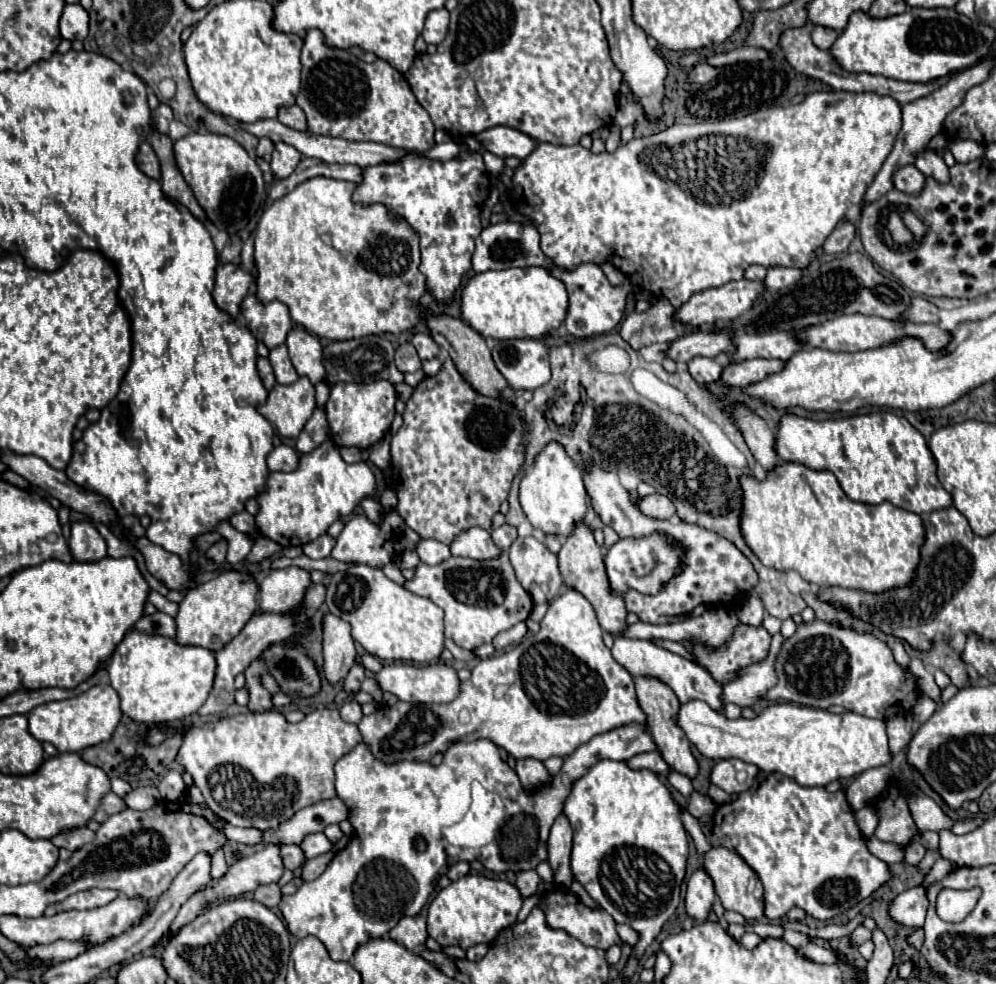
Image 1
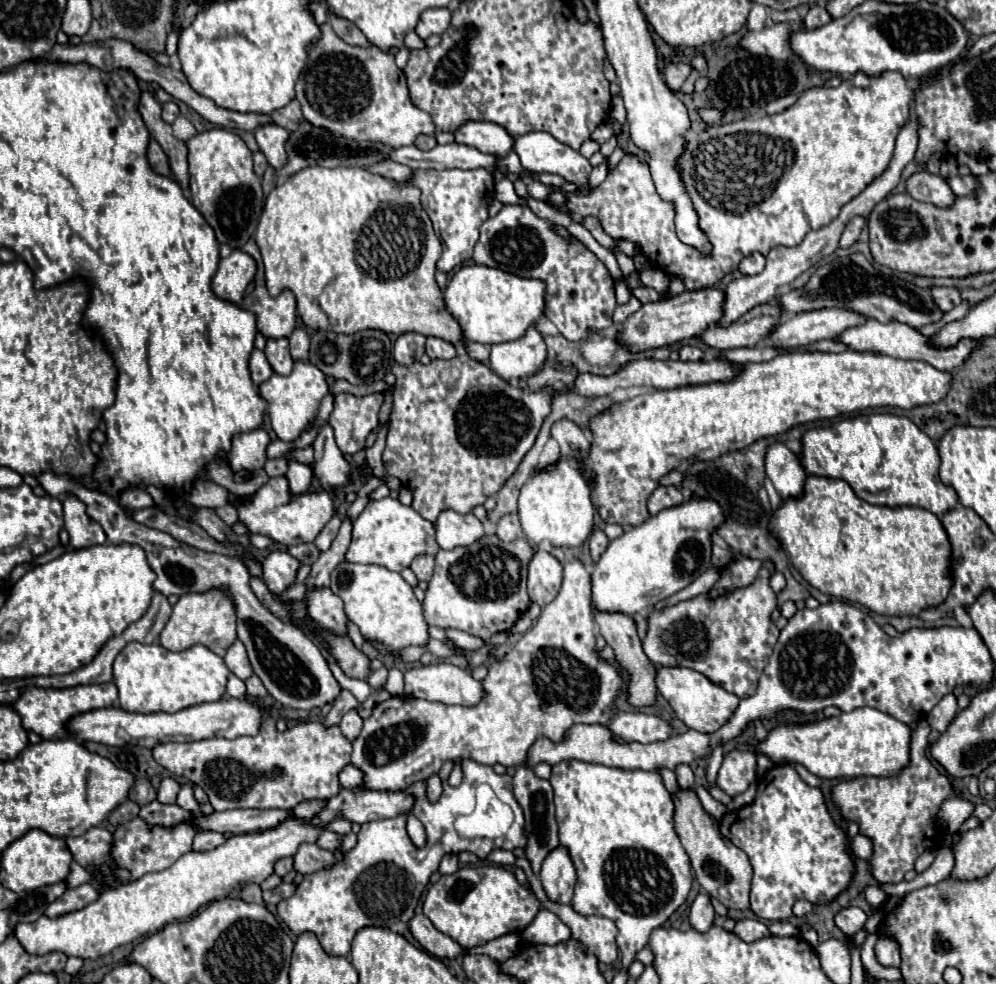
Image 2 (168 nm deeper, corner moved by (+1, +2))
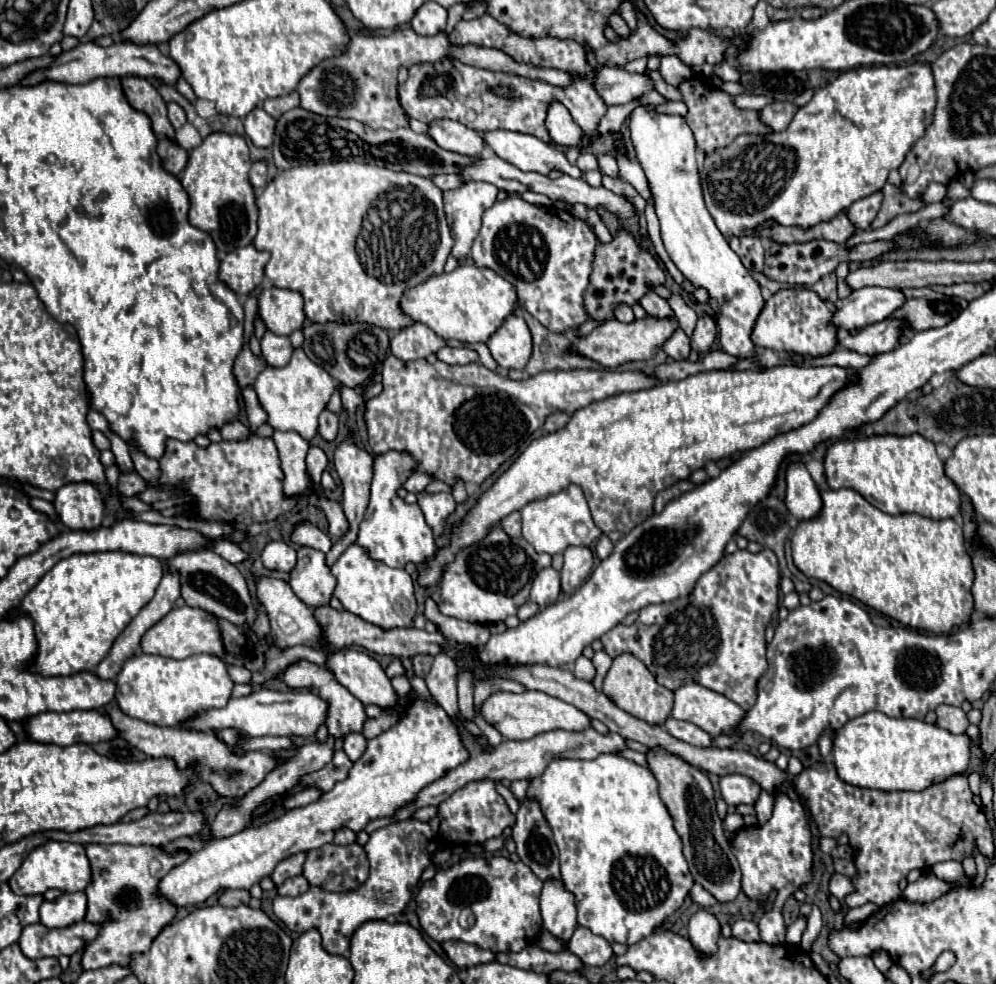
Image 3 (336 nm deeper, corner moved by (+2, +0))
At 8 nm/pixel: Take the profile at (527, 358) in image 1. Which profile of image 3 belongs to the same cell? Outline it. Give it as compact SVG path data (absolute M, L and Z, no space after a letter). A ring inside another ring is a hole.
M511 316L505 324L487 340L487 348L499 368L523 370L531 358L533 338L521 316Z

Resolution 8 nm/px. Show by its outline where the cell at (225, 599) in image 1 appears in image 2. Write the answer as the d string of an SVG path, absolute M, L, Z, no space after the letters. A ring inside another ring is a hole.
M212 590L204 594L184 594L180 600L174 604L172 616L166 622L164 630L160 632L160 646L164 646L170 652L182 652L188 650L190 646L204 644L210 648L214 654L224 656L228 646L236 640L236 612L232 598L226 592Z

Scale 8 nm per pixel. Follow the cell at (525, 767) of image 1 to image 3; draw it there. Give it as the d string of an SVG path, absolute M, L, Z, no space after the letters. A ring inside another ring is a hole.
M523 798L515 816L513 842L521 862L529 866L539 880L559 878L559 850L539 802L535 802L535 798Z

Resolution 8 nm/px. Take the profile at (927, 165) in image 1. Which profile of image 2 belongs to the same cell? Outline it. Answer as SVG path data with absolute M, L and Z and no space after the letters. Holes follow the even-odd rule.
M970 174L970 176L954 176L954 178L948 180L948 184L950 184L950 188L954 190L956 196L970 196L980 186L978 176L974 176L974 174Z

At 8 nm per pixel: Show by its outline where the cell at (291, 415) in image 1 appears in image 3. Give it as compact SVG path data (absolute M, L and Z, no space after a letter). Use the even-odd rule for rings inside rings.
M297 348L287 366L267 366L257 376L253 388L257 392L259 404L267 412L267 422L275 430L295 430L297 434L301 434L301 438L311 440L317 434L317 418L335 392L335 380L321 366L311 362L301 348Z

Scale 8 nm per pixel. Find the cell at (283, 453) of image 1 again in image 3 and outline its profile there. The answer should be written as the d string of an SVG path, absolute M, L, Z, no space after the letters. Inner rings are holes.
M311 446L309 454L307 454L307 468L309 468L309 472L313 474L314 482L321 482L321 476L323 470L325 470L325 466L327 466L327 456L325 456L325 452L323 452L321 448Z

